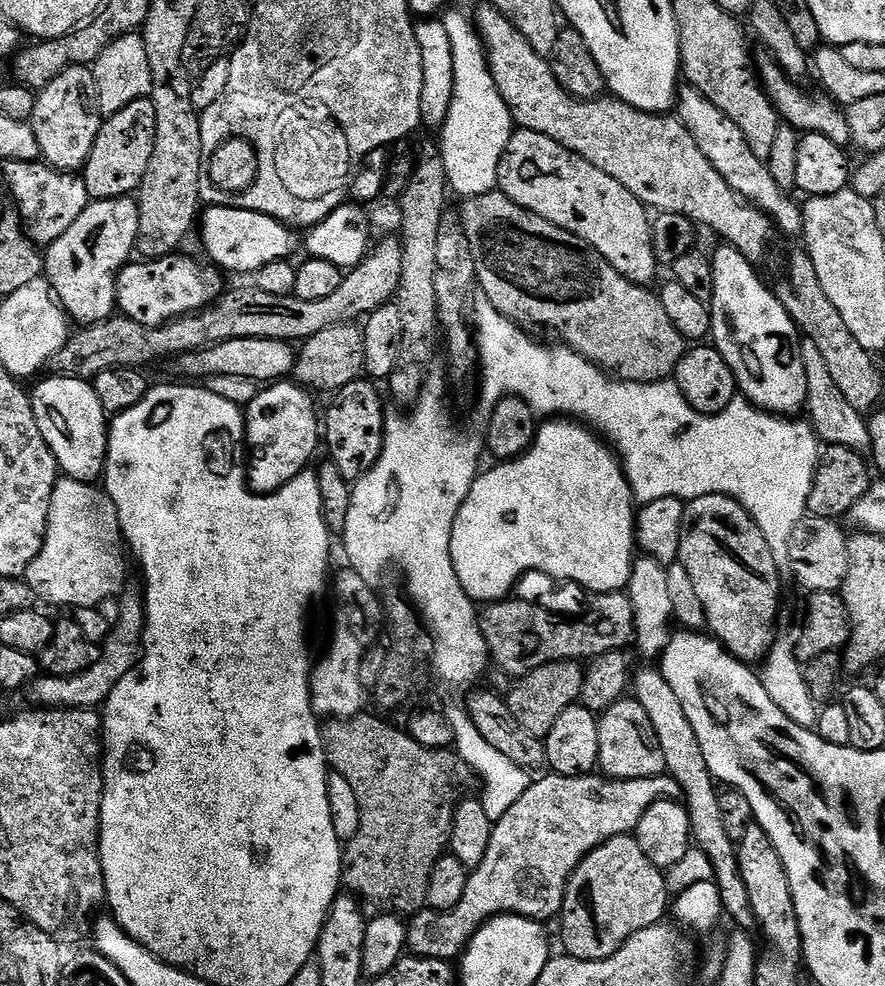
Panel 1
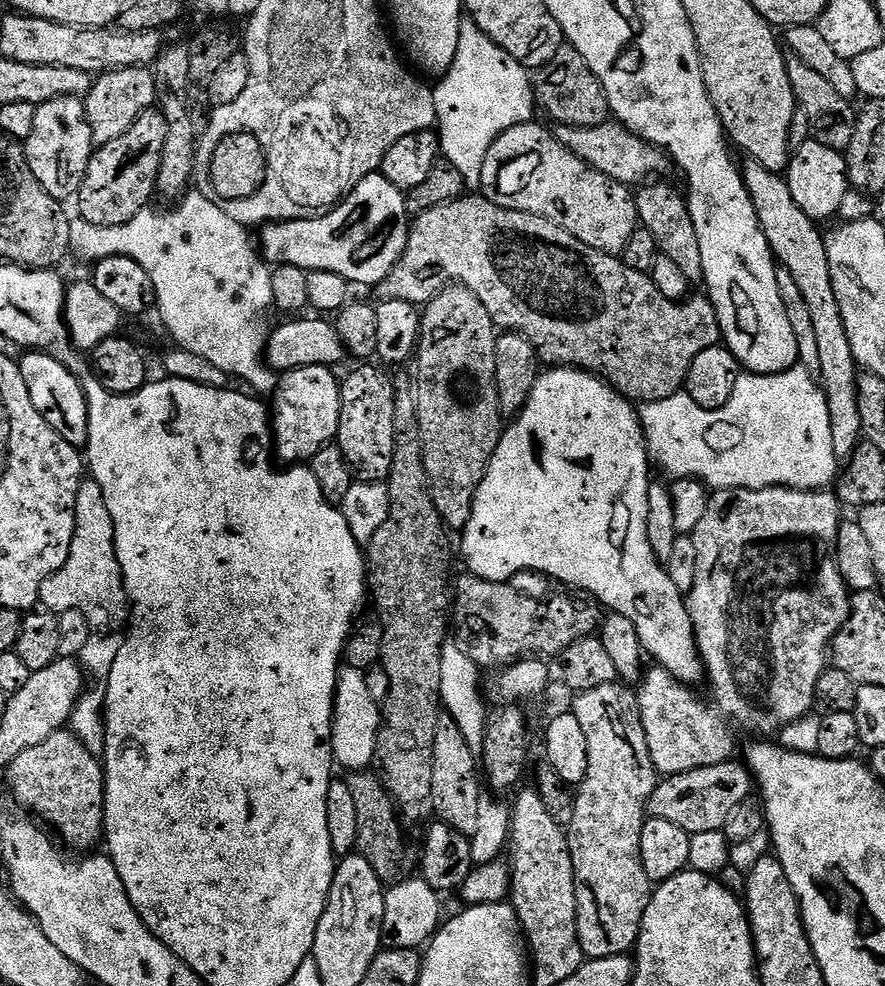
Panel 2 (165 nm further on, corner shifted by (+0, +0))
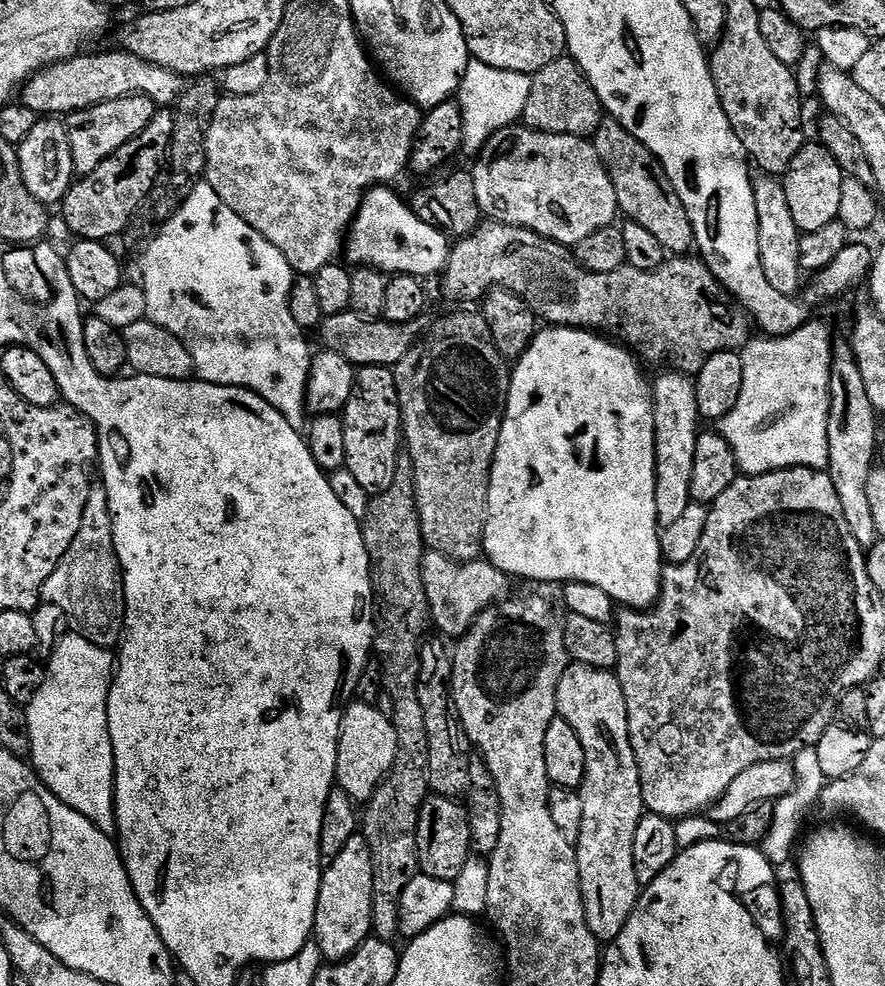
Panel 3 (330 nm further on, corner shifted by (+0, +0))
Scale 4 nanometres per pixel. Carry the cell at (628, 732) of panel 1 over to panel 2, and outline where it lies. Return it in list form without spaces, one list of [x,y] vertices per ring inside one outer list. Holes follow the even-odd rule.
[[[620,682],[598,686],[598,690],[586,690],[573,700],[576,701],[570,704],[570,710],[576,715],[578,722],[582,722],[582,730],[586,733],[590,766],[586,778],[578,786],[578,795],[574,800],[574,816],[568,845],[572,850],[576,871],[576,898],[580,902],[580,918],[581,921],[587,922],[580,930],[584,955],[588,960],[601,960],[631,953],[640,937],[642,918],[654,891],[653,881],[649,880],[642,866],[640,843],[648,800],[656,789],[658,773],[654,762],[645,759],[648,743],[640,721],[638,696],[631,687]]]

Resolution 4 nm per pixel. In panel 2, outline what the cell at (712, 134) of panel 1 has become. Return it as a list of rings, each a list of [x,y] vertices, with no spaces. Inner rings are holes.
[[[755,162],[745,163],[742,168],[744,185],[748,188],[748,197],[754,202],[754,210],[758,214],[760,229],[766,234],[766,242],[772,250],[779,267],[790,270],[790,278],[802,293],[806,307],[810,310],[810,319],[814,325],[814,339],[818,342],[818,383],[824,393],[830,410],[830,434],[834,438],[834,454],[837,458],[847,458],[861,443],[860,407],[858,406],[858,365],[850,350],[850,338],[846,334],[846,322],[842,318],[842,306],[838,306],[838,298],[834,294],[834,282],[830,278],[830,262],[826,258],[825,233],[819,232],[817,221],[811,220],[794,202],[794,194],[790,194],[790,186],[783,175],[766,170]]]

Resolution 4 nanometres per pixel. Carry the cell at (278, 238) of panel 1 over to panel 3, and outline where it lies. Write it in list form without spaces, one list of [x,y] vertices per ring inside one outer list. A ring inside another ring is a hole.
[[[381,186],[369,189],[367,195],[364,196],[363,202],[360,204],[359,214],[352,221],[352,227],[345,241],[344,256],[349,265],[355,267],[375,268],[387,275],[405,275],[416,276],[420,279],[429,279],[428,276],[436,277],[441,275],[445,266],[448,264],[449,254],[451,252],[451,241],[444,232],[435,230],[432,226],[422,222],[416,214],[414,214],[411,205],[404,201],[394,192],[391,187]]]

